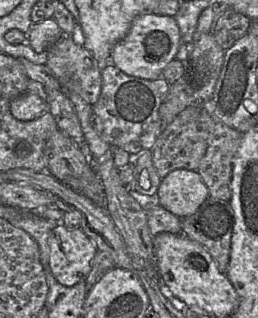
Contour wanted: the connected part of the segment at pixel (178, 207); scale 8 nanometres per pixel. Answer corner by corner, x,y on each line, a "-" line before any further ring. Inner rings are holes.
176,169
161,179
156,196
159,205
182,219
198,210
209,190
197,171

